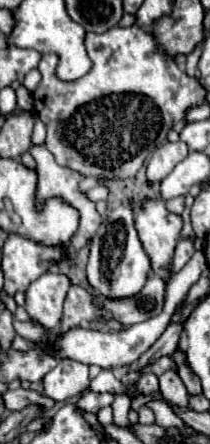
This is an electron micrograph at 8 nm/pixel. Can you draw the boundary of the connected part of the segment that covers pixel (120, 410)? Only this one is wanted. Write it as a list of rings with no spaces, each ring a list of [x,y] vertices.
[[[127,394],[115,396],[115,400],[113,400],[113,404],[111,404],[111,408],[113,408],[113,424],[129,428],[129,418],[127,418],[129,406],[131,406],[131,398],[129,398]]]

